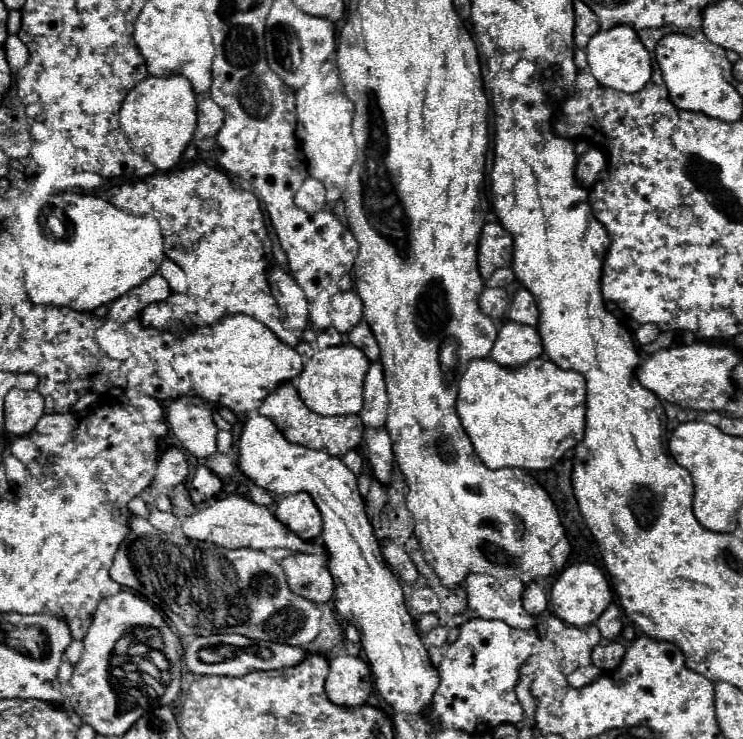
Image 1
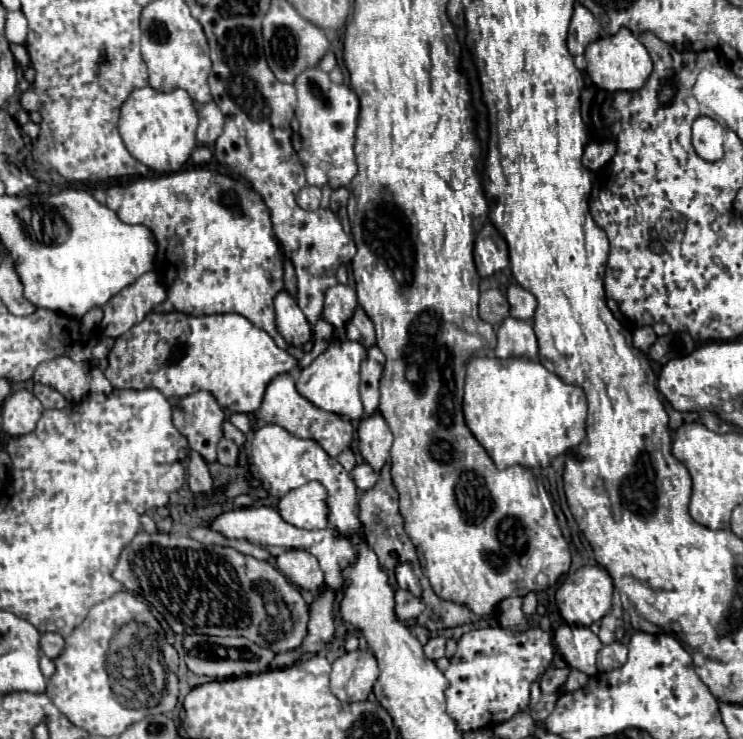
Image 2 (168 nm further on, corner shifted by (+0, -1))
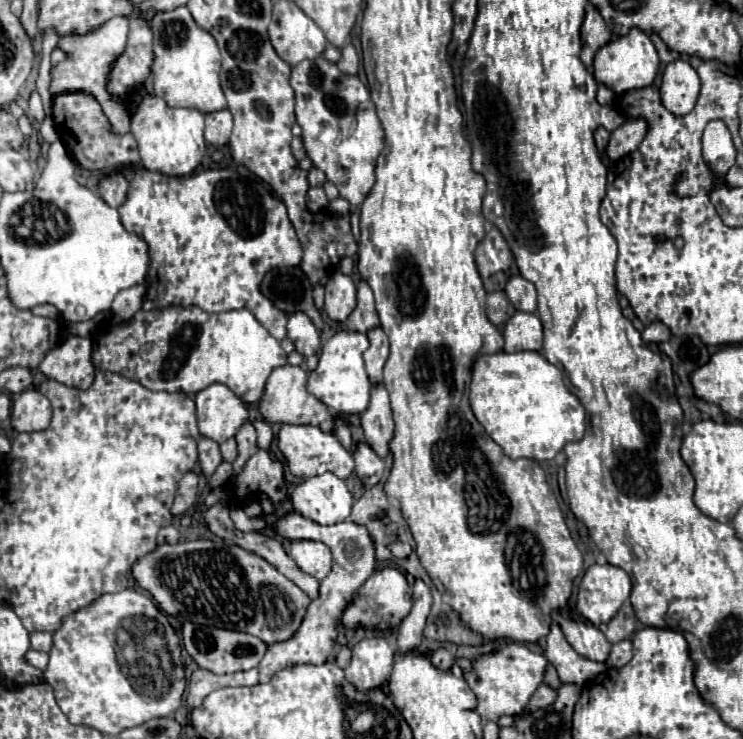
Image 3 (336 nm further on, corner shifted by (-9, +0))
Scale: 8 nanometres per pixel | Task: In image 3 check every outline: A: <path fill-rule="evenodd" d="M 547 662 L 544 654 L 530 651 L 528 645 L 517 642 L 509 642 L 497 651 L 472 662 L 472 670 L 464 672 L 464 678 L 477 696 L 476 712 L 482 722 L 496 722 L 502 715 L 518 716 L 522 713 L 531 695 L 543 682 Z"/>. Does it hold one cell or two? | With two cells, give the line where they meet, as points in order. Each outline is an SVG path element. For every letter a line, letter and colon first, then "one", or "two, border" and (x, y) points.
A: one

